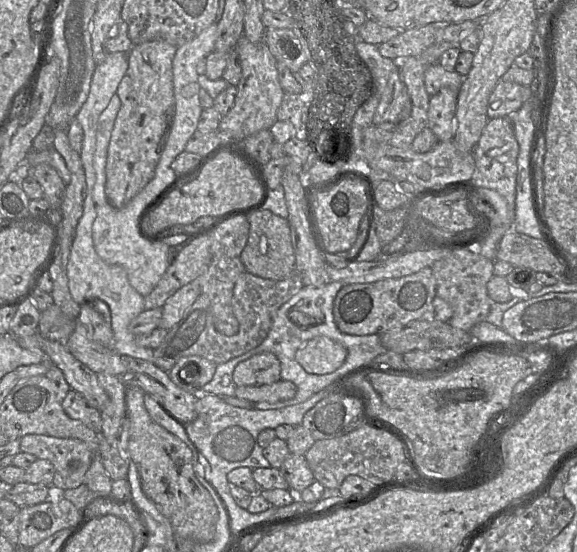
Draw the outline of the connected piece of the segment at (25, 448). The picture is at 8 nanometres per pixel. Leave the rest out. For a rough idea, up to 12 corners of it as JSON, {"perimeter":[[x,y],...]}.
{"perimeter":[[27,434],[20,449],[53,465],[50,486],[84,483],[93,452],[78,439]]}

